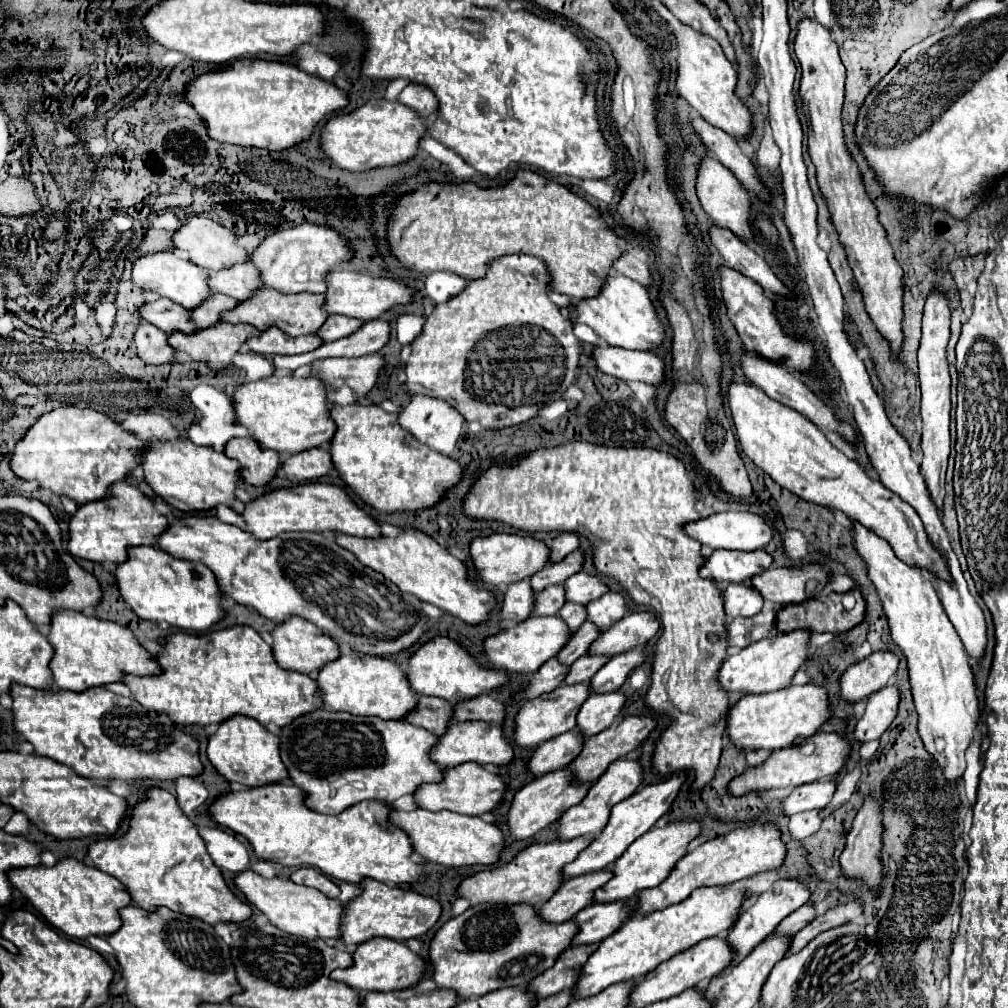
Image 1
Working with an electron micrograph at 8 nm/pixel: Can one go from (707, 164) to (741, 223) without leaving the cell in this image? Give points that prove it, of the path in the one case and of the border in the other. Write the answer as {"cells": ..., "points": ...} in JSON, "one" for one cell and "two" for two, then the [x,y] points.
{"cells":"one","points":[[740,210]]}

